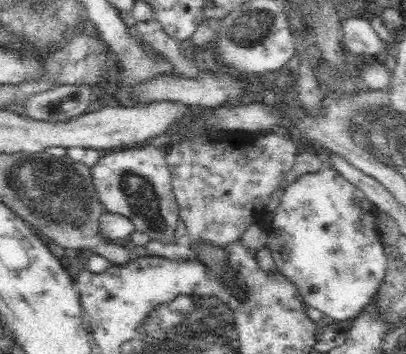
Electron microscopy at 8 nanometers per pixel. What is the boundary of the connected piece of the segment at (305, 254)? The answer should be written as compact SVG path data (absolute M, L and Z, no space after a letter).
M324 165L319 171L302 175L295 182L289 184L284 190L281 203L272 217L272 225L267 234L268 242L266 246L274 258L277 269L297 287L300 295L306 300L306 305L318 309L324 313L325 318L329 321L338 321L344 323L348 319L354 319L358 316L362 309L373 299L378 288L379 280L382 279L383 273L386 271L387 258L383 249L382 241L378 237L377 232L377 215L371 201L365 197L365 194L352 183L349 183L339 171L333 167Z

